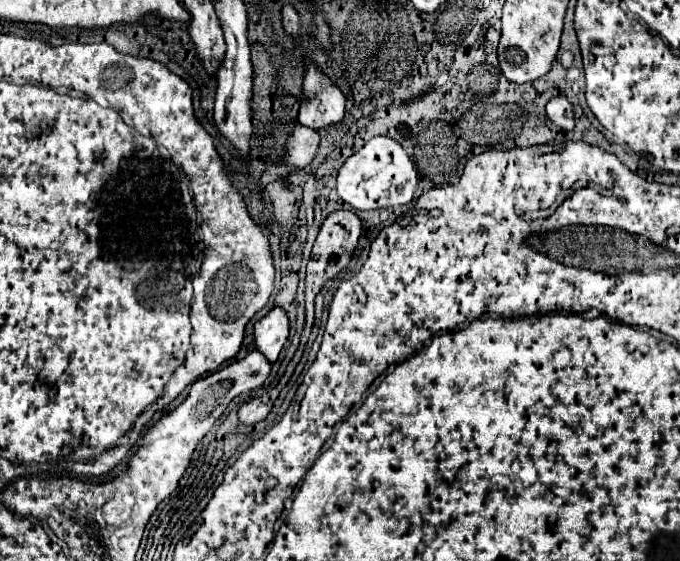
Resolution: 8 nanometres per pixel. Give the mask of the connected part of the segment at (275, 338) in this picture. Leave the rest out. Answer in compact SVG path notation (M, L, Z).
M273 307L265 317L255 323L255 345L271 363L277 361L289 335L289 317L283 307Z

